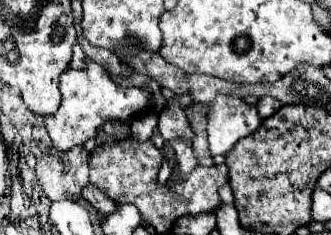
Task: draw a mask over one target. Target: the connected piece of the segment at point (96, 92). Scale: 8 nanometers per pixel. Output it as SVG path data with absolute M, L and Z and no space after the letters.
M93 59L85 61L85 69L63 71L63 75L61 75L61 95L63 95L61 107L45 119L45 125L49 129L55 151L69 151L75 145L83 145L87 139L95 139L97 129L107 119L131 121L137 115L147 113L151 109L151 103L141 89L137 89L137 87L131 87L131 89L117 87L111 81L111 77L105 73L105 69L99 63L95 63Z

